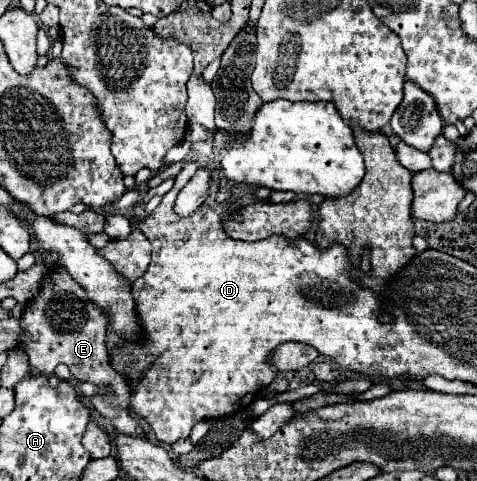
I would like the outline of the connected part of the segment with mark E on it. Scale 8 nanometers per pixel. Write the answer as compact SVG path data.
M58 266L54 272L48 272L42 280L40 294L28 304L26 312L22 314L22 346L30 358L30 366L34 372L52 376L58 364L66 364L72 376L78 382L92 382L92 384L108 384L116 394L114 398L102 396L91 399L94 409L111 422L115 430L127 435L143 436L143 430L128 414L130 392L126 380L112 368L110 356L106 352L106 318L100 310L86 298L84 290L70 278L70 274Z

